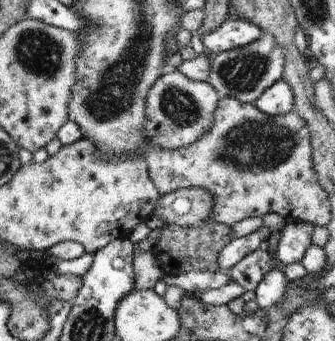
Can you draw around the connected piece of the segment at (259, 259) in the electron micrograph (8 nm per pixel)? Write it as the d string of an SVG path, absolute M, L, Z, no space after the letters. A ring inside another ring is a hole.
M257 249L242 258L234 268L227 272L234 283L239 283L246 291L254 291L256 284L276 266L283 265L275 255L270 255L266 250Z

